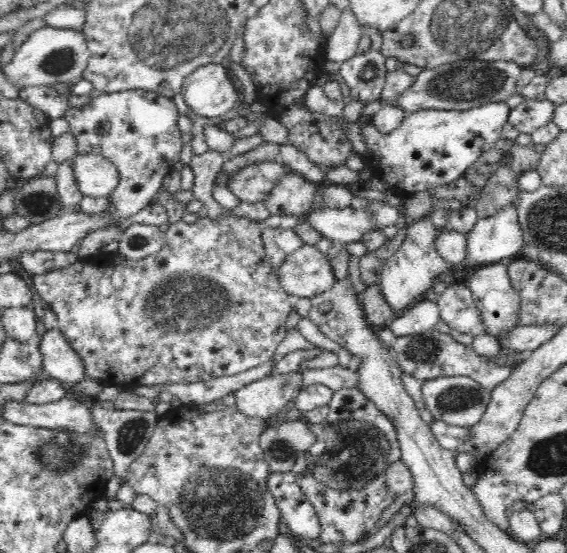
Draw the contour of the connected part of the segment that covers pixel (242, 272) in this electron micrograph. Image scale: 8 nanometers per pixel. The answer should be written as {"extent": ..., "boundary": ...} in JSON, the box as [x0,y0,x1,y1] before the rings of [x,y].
{"extent":[32,214,293,388],"boundary":[[[224,214],[213,220],[210,216],[200,219],[181,219],[179,222],[169,224],[164,232],[166,241],[160,251],[139,259],[129,261],[116,252],[100,252],[90,257],[79,259],[70,267],[48,271],[48,273],[33,275],[32,285],[36,293],[46,301],[47,306],[55,313],[58,328],[70,347],[76,350],[76,354],[84,362],[84,379],[95,379],[102,385],[112,383],[120,388],[134,386],[155,386],[158,383],[194,383],[195,381],[208,381],[223,375],[238,375],[243,371],[262,365],[273,359],[276,347],[286,337],[285,321],[293,309],[292,297],[284,291],[279,282],[279,277],[270,264],[270,258],[266,255],[262,239],[265,228],[264,222],[251,220],[248,216],[235,216]]]}

